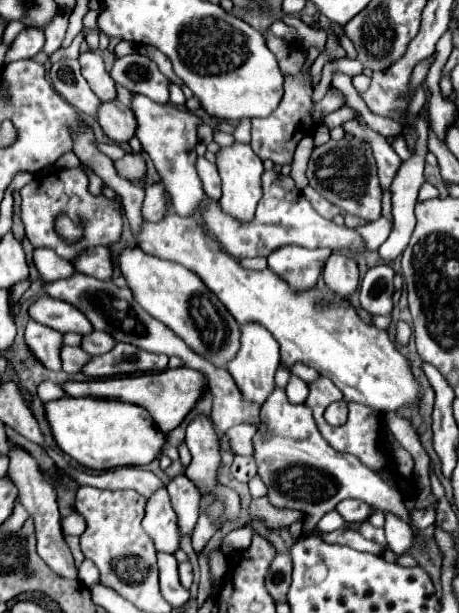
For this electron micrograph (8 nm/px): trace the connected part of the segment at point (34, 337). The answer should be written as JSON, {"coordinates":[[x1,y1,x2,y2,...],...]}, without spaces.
{"coordinates":[[29,320,25,330,25,342,35,352,35,356,45,364,45,368,55,372,61,370,61,348,63,348,61,332,55,332,35,320]]}

